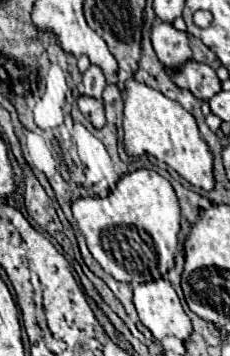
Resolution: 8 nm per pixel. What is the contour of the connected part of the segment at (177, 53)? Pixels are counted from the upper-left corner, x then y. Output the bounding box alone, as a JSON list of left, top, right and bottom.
[151,23,191,67]

